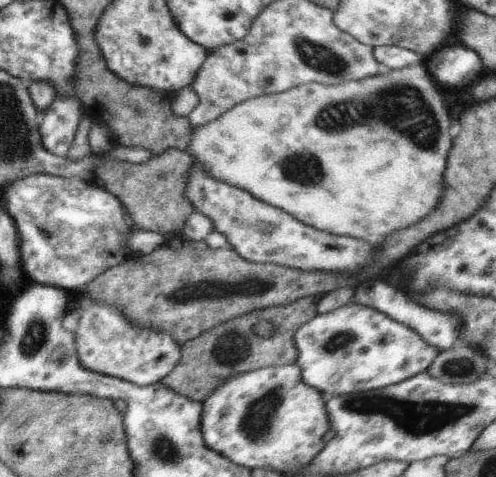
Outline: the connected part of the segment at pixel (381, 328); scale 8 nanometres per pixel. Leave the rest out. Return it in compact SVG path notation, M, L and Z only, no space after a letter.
M355 301L334 309L334 312L319 311L312 320L298 329L294 340L297 341L297 365L301 368L301 376L310 386L322 391L326 399L332 395L368 392L404 382L427 371L433 360L444 351L428 344L414 329L384 314L381 309Z

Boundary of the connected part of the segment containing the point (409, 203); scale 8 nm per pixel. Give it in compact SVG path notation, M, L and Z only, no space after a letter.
M424 64L406 67L404 70L396 70L396 72L384 70L380 75L361 81L347 81L339 85L308 83L278 94L245 100L244 103L232 107L215 121L202 125L199 129L192 128L190 144L187 149L188 154L214 178L244 189L252 193L252 196L281 208L284 212L302 220L304 224L310 224L318 230L326 230L332 234L346 234L346 236L354 236L360 240L372 240L372 234L386 236L388 232L402 230L402 228L418 222L420 218L424 218L436 206L436 198L442 192L446 156L448 156L448 150L452 148L448 110L442 102L442 96L438 94L438 90L434 86L432 76L422 66Z

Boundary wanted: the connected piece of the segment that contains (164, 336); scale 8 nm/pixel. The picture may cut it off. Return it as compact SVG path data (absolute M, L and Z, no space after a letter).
M82 296L76 300L71 311L81 320L77 332L78 356L91 371L145 387L160 383L181 360L180 344L172 334L142 329L141 325L134 325L121 309Z

